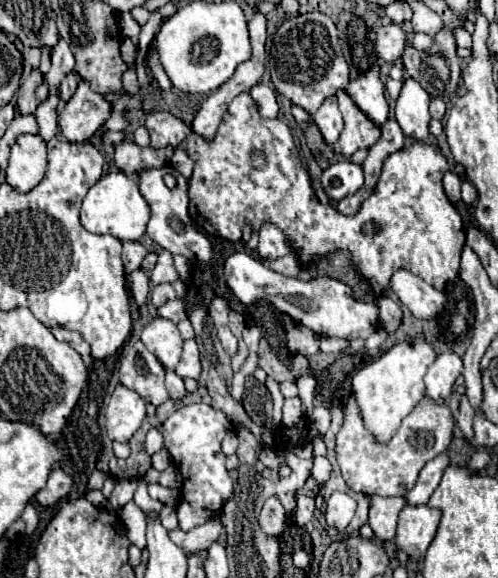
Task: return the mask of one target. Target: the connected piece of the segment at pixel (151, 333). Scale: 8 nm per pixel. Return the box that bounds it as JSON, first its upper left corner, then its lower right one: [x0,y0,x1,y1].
[141,318,183,370]

